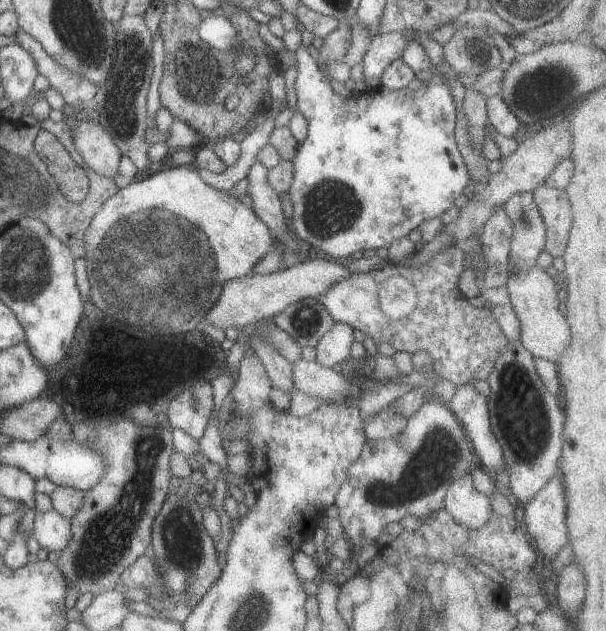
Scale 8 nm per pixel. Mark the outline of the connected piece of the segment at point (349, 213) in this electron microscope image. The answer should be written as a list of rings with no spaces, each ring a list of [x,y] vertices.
[[[300,45],[294,52],[296,67],[296,77],[293,81],[293,91],[296,95],[294,107],[305,118],[306,134],[303,141],[298,143],[295,155],[290,159],[293,173],[287,196],[292,203],[291,224],[293,225],[293,231],[298,239],[309,243],[313,254],[332,260],[346,261],[357,251],[376,250],[379,247],[385,249],[391,241],[406,236],[412,229],[416,229],[417,225],[423,220],[438,217],[440,213],[453,205],[453,200],[461,194],[470,179],[454,140],[456,105],[449,88],[445,84],[437,81],[436,84],[431,82],[426,85],[423,83],[415,90],[405,87],[395,91],[389,91],[385,88],[373,89],[373,91],[359,88],[352,94],[343,94],[337,90],[337,86],[326,80],[325,75],[319,72],[313,57],[311,57],[306,47]]]

